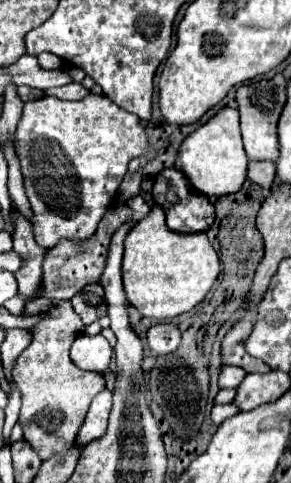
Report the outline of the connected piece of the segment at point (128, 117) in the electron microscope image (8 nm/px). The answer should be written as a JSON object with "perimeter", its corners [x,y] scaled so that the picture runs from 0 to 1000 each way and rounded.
{"perimeter":[[[296,197],[275,209],[144,201],[82,217],[55,267],[82,391],[117,437],[117,491],[151,511],[186,511],[213,491],[302,495],[351,445],[399,412],[405,383],[454,329],[509,317],[509,280],[481,242],[412,226],[357,197]]]}

